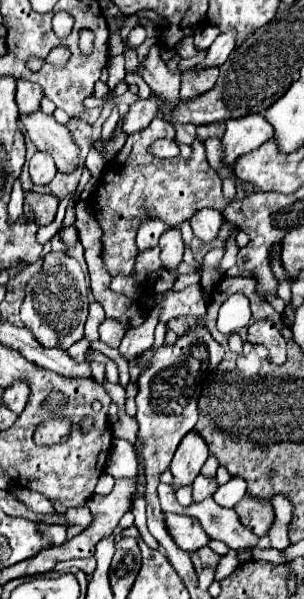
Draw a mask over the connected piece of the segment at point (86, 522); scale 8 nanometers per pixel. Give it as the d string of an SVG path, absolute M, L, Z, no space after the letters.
M86 504L68 509L64 516L67 519L68 525L81 525L83 528L87 528L93 520Z

